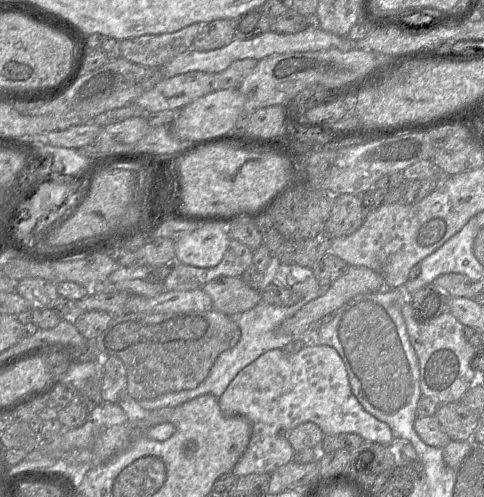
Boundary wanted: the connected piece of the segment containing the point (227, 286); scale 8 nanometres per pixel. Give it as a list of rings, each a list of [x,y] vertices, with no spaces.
[[[219,277],[202,287],[202,290],[211,298],[213,308],[226,315],[234,315],[246,312],[261,301],[261,293],[247,286],[240,277]]]

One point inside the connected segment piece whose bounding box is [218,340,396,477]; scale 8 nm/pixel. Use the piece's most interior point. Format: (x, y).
(284, 387)

